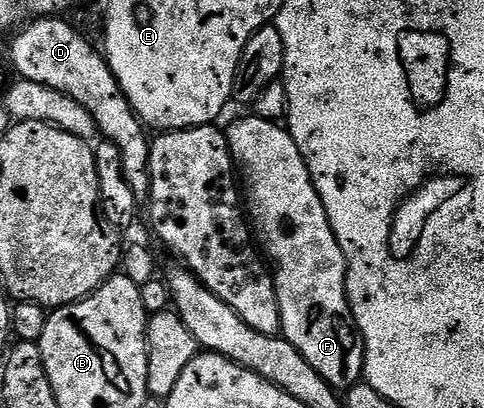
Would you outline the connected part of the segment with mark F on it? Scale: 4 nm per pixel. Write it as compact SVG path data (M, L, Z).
M254 114L248 118L237 119L227 127L225 139L229 143L233 166L243 188L243 207L248 222L260 250L271 264L281 314L281 335L291 345L295 345L299 353L303 353L303 361L307 361L307 365L311 365L311 369L315 369L323 381L338 389L348 389L362 382L365 373L365 342L349 308L349 298L345 296L347 261L343 257L343 249L339 249L339 241L331 229L327 209L323 209L323 201L311 181L311 173L303 161L303 153L299 153L299 145L295 145L288 130L280 122L261 119Z

